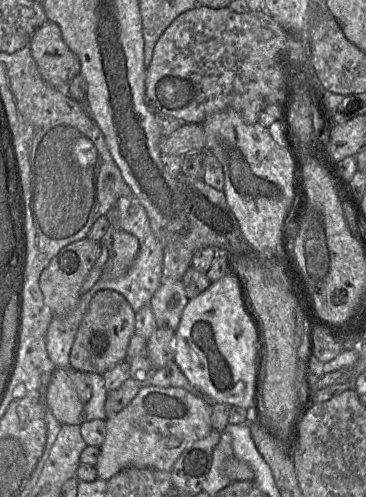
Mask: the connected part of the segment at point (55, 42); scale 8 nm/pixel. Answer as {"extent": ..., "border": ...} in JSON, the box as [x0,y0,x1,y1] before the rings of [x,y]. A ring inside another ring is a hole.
{"extent":[28,21,80,89],"border":[[[46,21],[32,35],[28,47],[44,81],[65,89],[80,74],[80,62],[63,40],[57,24]]]}

